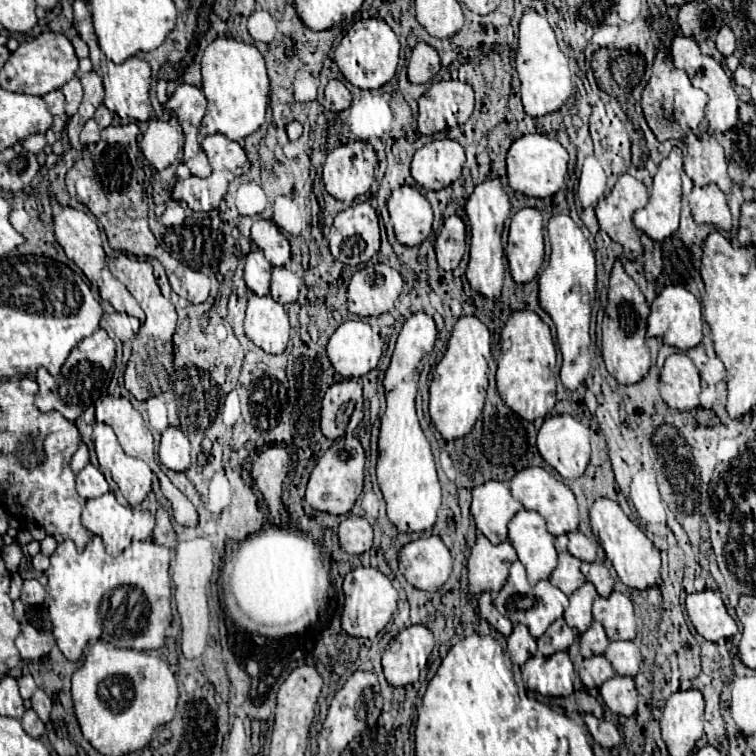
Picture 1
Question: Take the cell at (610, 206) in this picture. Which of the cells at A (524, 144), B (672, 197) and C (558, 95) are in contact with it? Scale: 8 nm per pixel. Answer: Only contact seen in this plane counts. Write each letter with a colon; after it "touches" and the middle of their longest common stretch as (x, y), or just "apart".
A: apart
B: touches (637, 209)
C: apart

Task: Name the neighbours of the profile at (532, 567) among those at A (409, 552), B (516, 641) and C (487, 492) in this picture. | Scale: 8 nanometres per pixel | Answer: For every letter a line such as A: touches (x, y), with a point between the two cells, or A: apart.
A: apart
B: apart
C: touches (509, 522)

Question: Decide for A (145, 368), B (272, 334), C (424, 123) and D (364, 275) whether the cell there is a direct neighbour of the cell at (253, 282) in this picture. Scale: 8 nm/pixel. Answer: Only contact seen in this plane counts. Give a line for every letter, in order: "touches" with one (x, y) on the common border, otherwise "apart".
A: apart
B: touches (259, 294)
C: apart
D: apart

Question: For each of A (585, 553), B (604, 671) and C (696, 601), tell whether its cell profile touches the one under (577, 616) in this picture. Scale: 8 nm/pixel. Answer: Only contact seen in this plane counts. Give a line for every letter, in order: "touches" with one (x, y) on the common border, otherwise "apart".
A: apart
B: apart
C: apart

